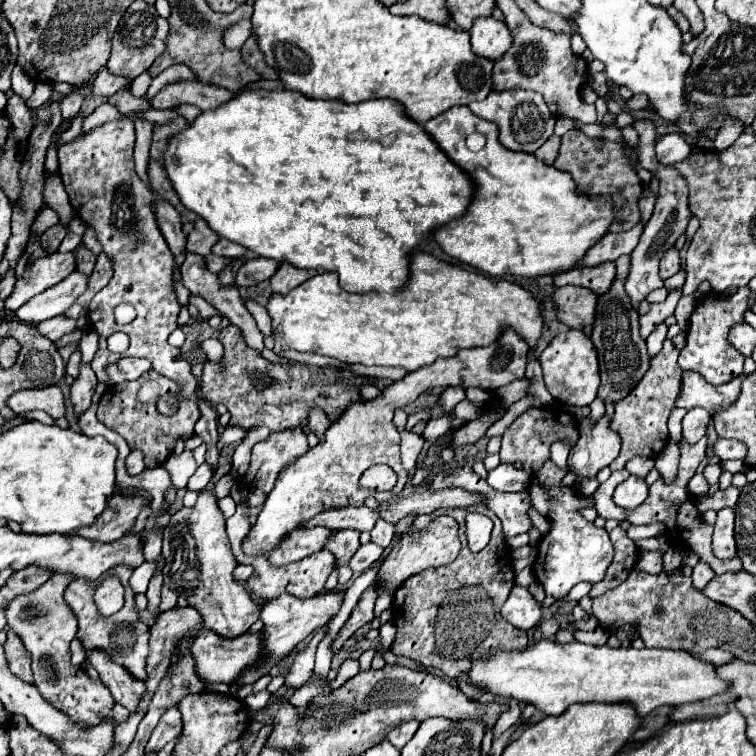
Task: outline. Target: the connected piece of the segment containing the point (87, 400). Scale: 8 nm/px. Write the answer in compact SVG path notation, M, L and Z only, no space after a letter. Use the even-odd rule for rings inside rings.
M82 363L80 365L80 377L74 381L74 385L70 389L70 401L74 405L76 417L80 417L90 407L96 385L98 385L98 381L96 381L96 375L94 375L92 367Z

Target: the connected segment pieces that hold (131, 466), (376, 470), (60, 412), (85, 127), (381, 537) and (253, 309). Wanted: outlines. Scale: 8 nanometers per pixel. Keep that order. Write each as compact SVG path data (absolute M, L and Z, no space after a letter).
M130 451L130 455L126 457L126 471L128 471L128 475L138 475L144 469L146 469L144 455L140 455L140 451Z
M376 465L376 467L370 467L366 473L362 474L359 483L362 487L370 487L376 491L388 491L394 487L396 475L386 465Z
M50 385L50 387L42 387L42 389L24 389L24 391L18 391L18 393L14 393L8 399L8 407L16 415L20 415L24 411L42 409L42 411L46 411L54 419L60 419L66 413L62 391L60 391L58 385Z
M104 103L92 115L82 119L82 131L86 133L86 131L90 131L90 129L94 129L98 125L104 125L108 121L114 121L114 119L124 119L124 113L116 111L116 107L112 107L110 103Z
M378 521L376 527L370 531L372 535L372 543L380 545L380 547L388 547L394 539L394 525L392 523L386 523L386 521Z
M244 299L244 305L252 313L252 317L256 319L256 325L264 333L264 337L270 337L272 335L272 325L270 325L270 315L268 315L266 307L258 305L254 299Z

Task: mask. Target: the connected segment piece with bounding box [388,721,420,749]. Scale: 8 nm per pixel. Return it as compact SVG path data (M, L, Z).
M408 721L408 723L402 723L400 727L396 727L396 729L392 729L390 733L388 733L388 741L396 747L396 749L402 749L412 737L414 737L414 733L416 733L416 729L418 729L418 721Z

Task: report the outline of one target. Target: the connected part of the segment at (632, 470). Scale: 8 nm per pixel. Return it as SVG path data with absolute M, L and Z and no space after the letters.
M636 457L626 463L626 471L630 475L638 475L638 477L646 477L652 467L654 467L654 459L644 459L644 457Z

